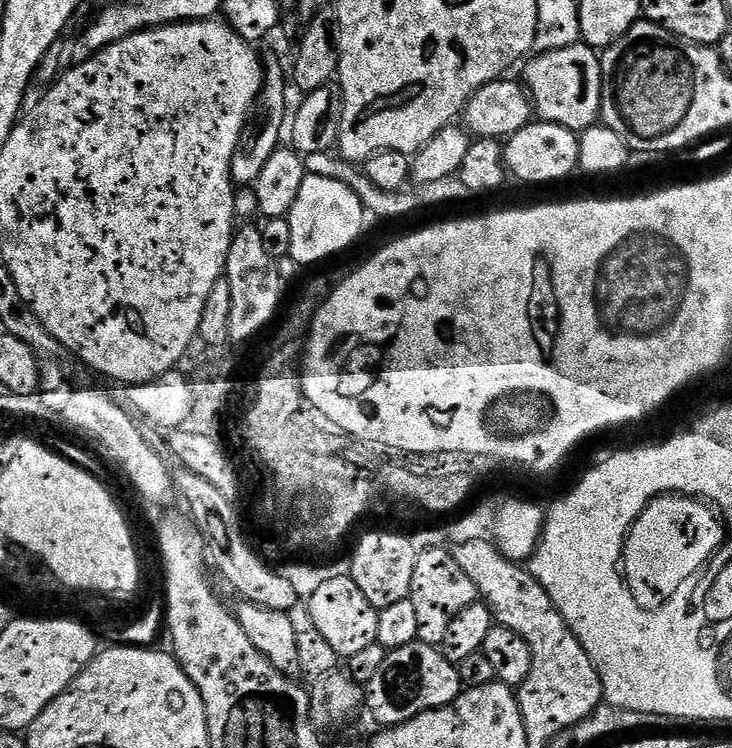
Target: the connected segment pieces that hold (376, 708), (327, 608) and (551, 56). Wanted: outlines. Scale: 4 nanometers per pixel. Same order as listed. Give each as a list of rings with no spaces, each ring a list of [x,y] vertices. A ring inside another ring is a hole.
[[[413,642],[404,648],[393,648],[383,657],[381,666],[376,674],[370,678],[364,688],[364,704],[366,712],[373,716],[384,728],[395,728],[413,720],[418,714],[429,712],[431,708],[444,708],[459,698],[462,691],[457,665],[449,663],[443,653],[437,651],[433,645]]]
[[[351,575],[334,578],[319,586],[307,597],[306,603],[317,633],[333,653],[336,651],[344,658],[351,658],[376,644],[379,615],[356,588]]]
[[[579,42],[569,48],[541,55],[524,72],[523,83],[541,121],[556,123],[577,134],[589,131],[592,123],[601,119],[600,91],[602,74],[600,56],[587,44]]]

